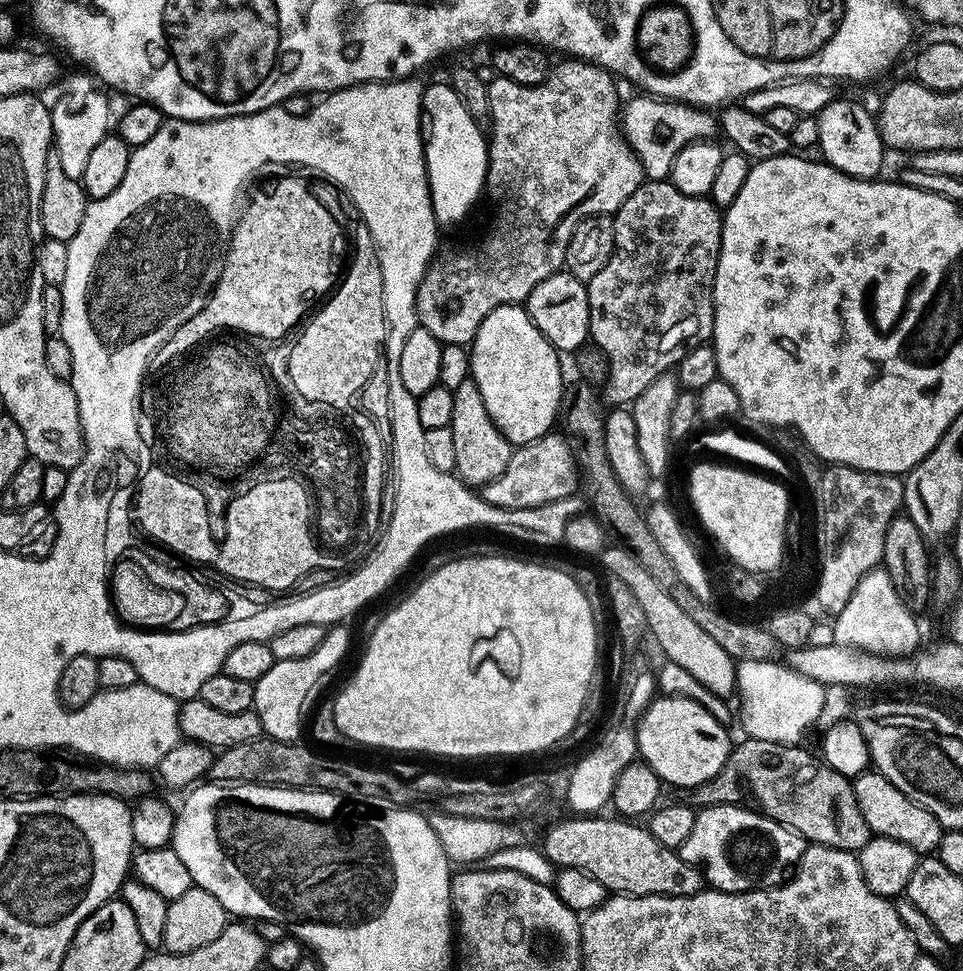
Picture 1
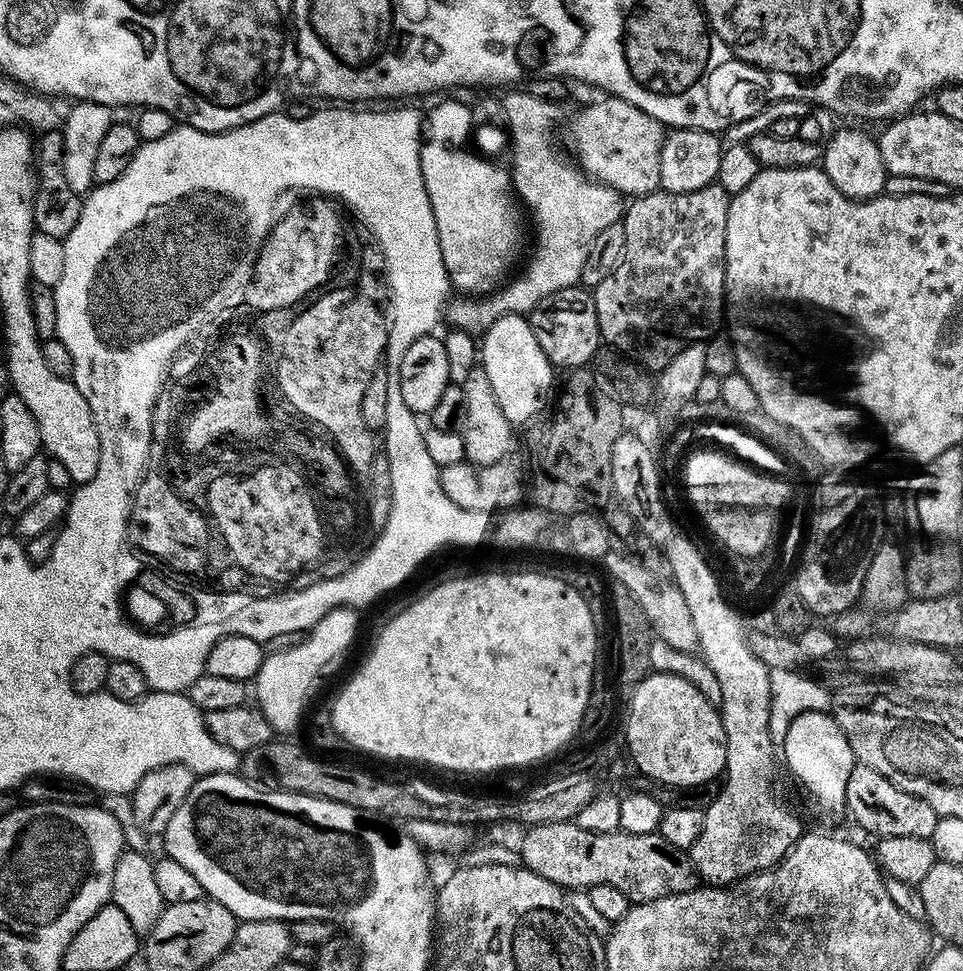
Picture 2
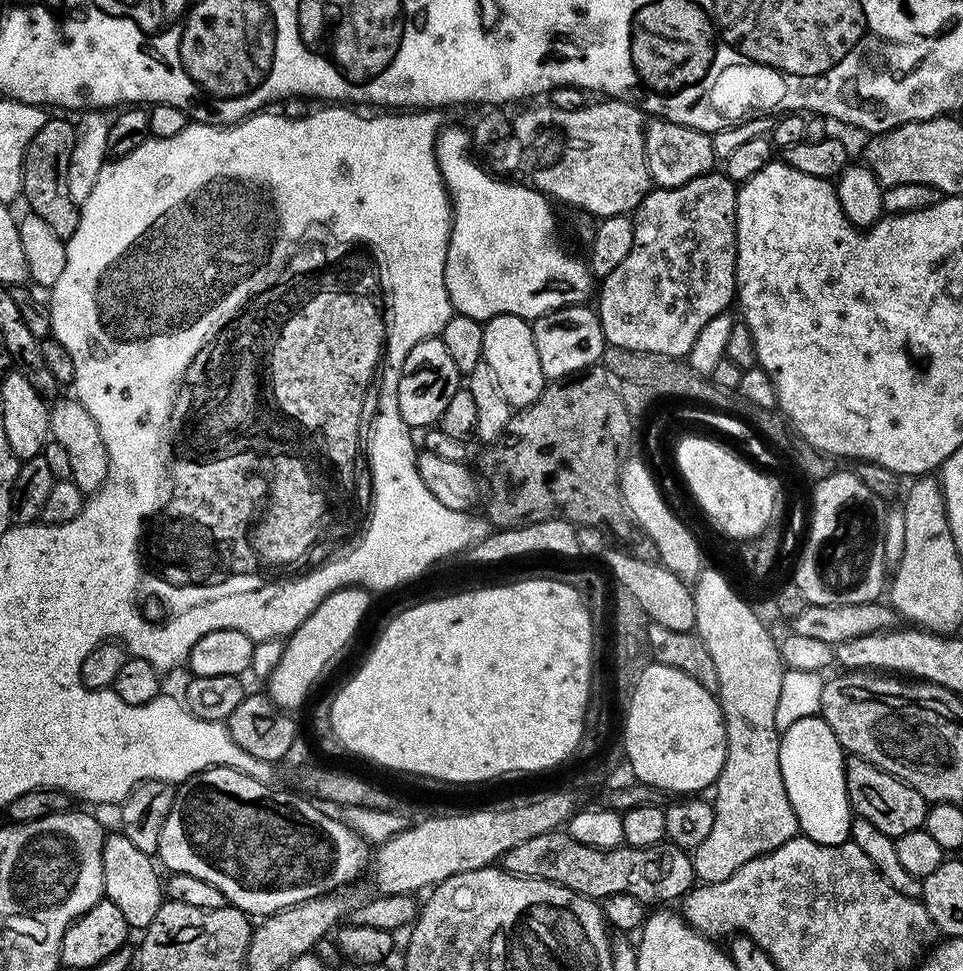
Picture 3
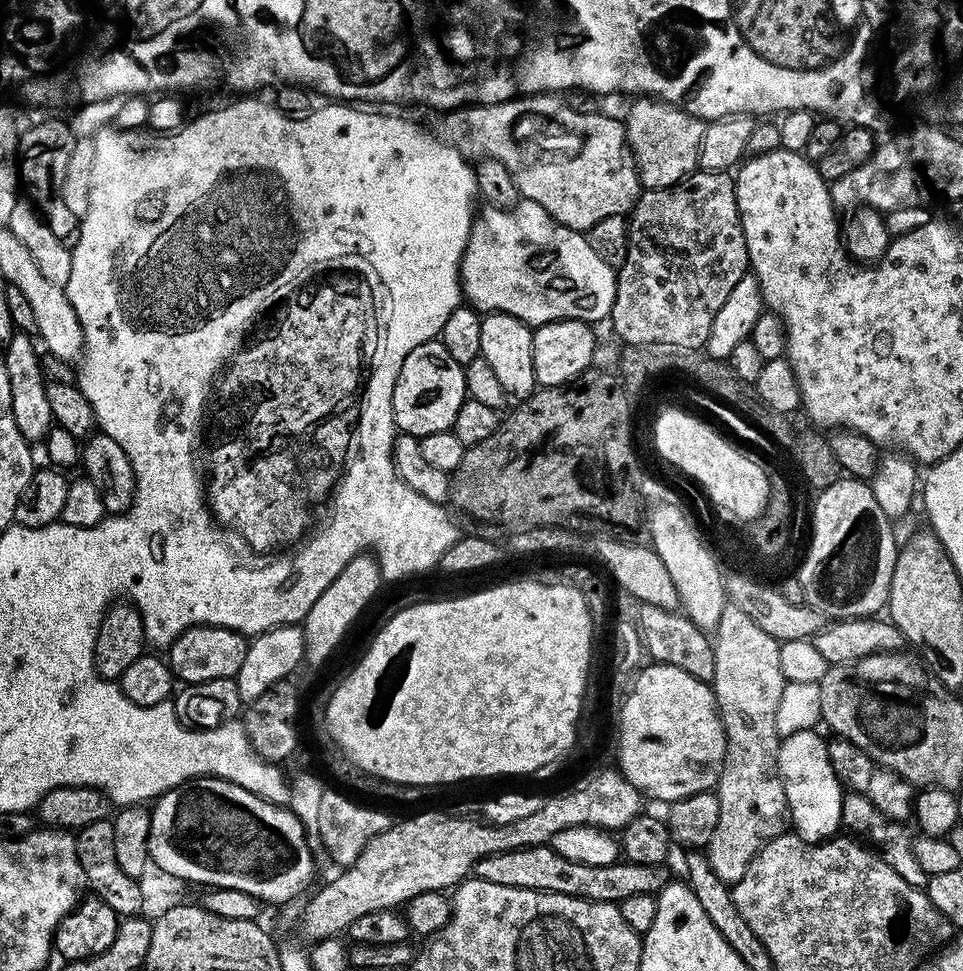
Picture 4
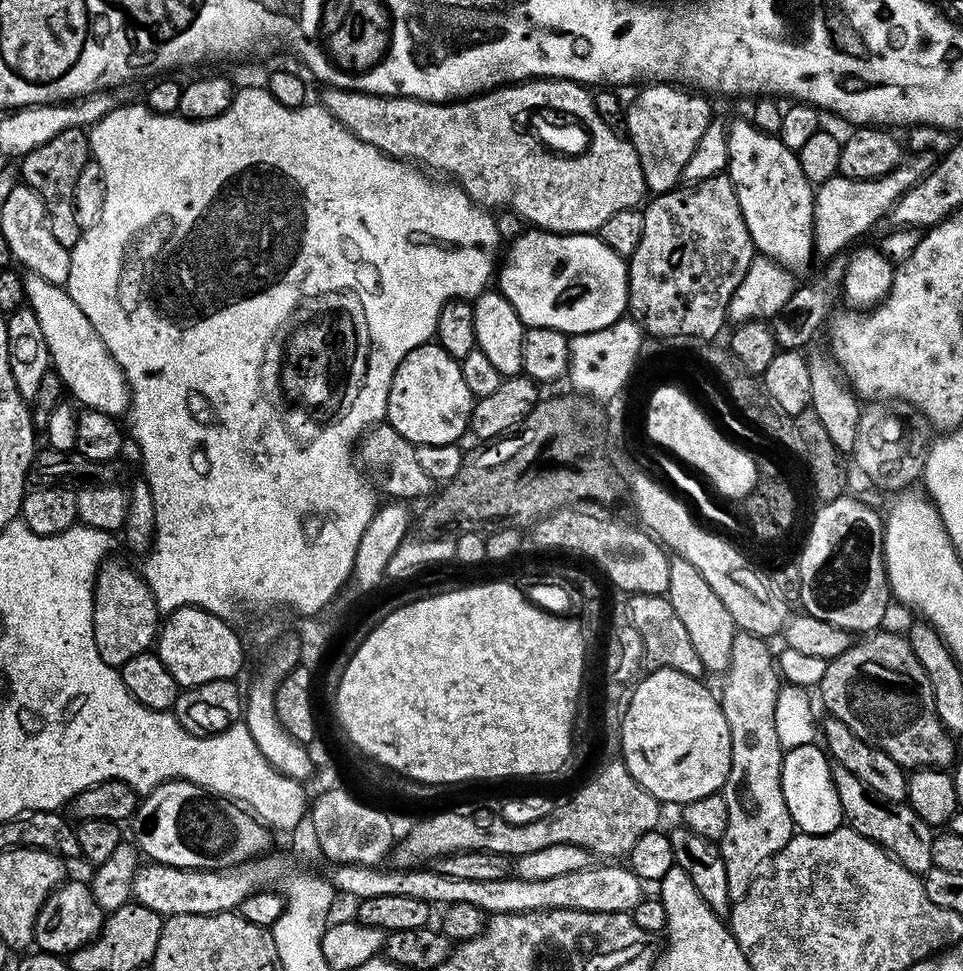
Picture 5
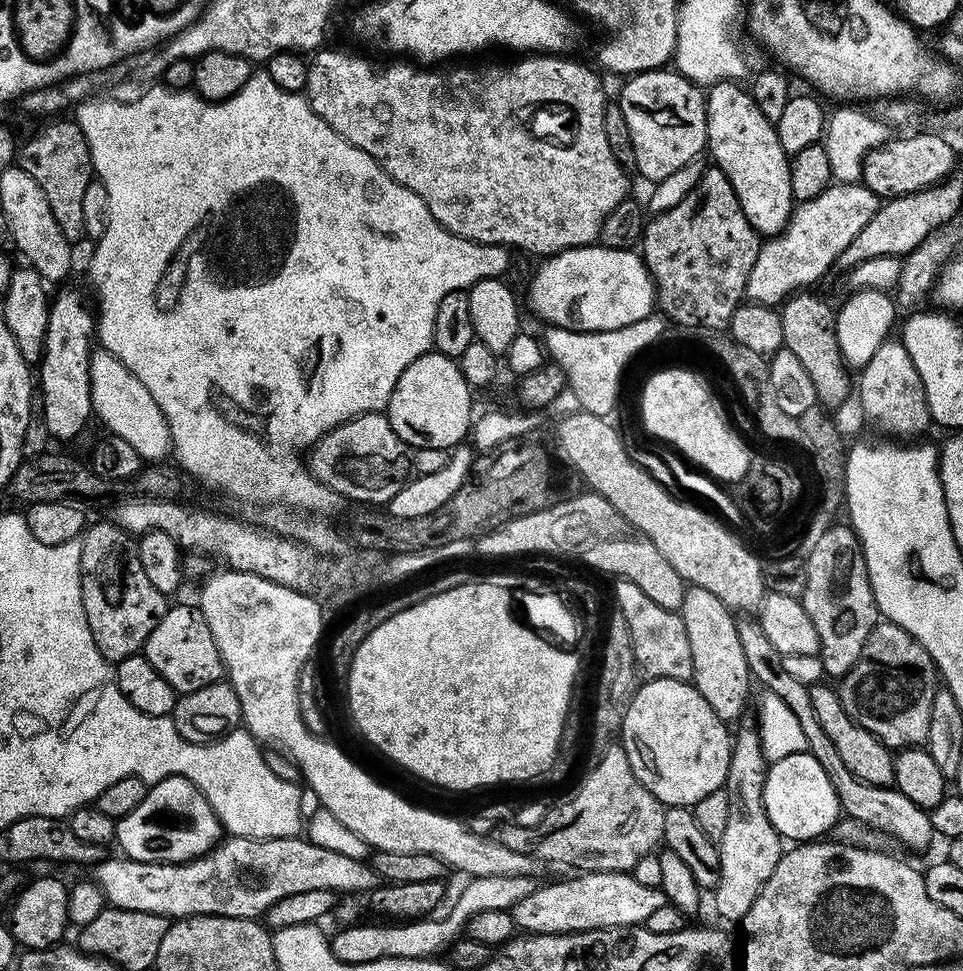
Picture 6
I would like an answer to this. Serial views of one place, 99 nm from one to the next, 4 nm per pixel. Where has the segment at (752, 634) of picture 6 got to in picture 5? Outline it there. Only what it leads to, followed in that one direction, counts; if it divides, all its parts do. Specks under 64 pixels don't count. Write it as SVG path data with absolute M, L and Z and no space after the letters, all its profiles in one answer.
M833 763L831 765L833 788L838 794L838 800L841 803L843 819L847 827L852 828L862 838L870 842L879 844L885 852L889 853L906 870L923 874L934 866L932 863L932 838L934 829L907 804L898 800L887 800L882 798L874 790L870 790L862 782L862 778L854 778L846 766Z

